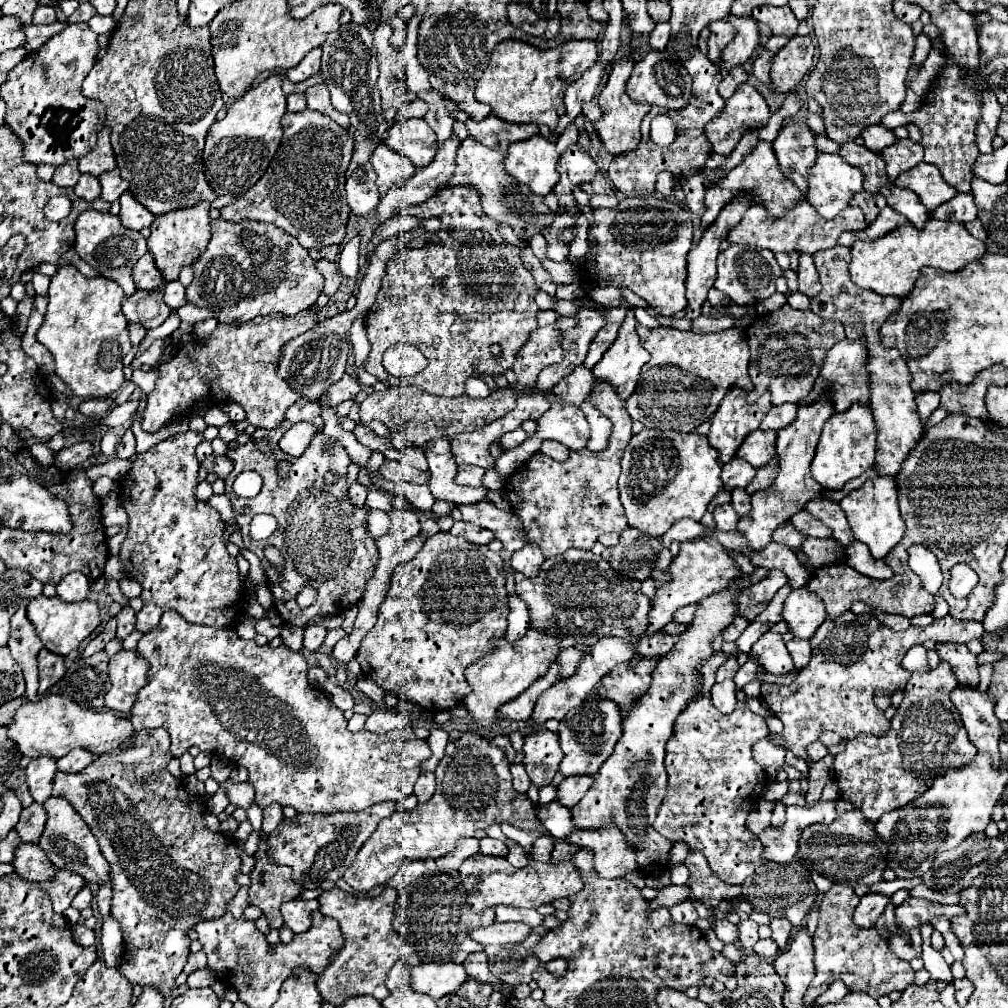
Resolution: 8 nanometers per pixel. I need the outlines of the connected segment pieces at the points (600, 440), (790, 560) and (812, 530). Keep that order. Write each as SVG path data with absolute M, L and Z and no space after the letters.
M587 397L583 403L581 403L581 411L585 413L589 425L591 425L591 439L587 441L587 449L591 451L601 451L607 447L607 439L609 439L609 433L611 433L611 421L607 421L605 415L601 415L593 403L591 403L591 397Z
M769 543L767 549L761 549L761 551L755 551L755 555L751 555L755 567L765 567L765 569L779 569L783 571L787 577L789 577L789 583L793 589L801 587L807 583L807 571L803 571L799 559L795 559L795 553L785 547L785 545L779 545L779 543Z
M799 511L791 517L791 525L803 533L803 535L811 535L811 537L827 537L831 535L831 529L825 527L819 519L815 519L813 515L807 515L807 511Z

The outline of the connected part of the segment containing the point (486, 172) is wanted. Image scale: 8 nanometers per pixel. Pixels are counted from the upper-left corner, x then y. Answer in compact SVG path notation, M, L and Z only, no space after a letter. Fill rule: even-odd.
M467 137L465 141L461 141L457 151L455 173L445 185L449 187L449 185L467 183L467 187L475 187L475 191L479 191L481 207L491 219L511 225L515 235L519 235L521 239L529 239L535 233L541 233L541 229L549 225L547 215L551 211L549 207L543 205L541 195L533 195L533 191L527 185L521 185L507 175L507 171L503 169L503 159L505 159L505 153L487 149L485 145L479 145L475 139Z

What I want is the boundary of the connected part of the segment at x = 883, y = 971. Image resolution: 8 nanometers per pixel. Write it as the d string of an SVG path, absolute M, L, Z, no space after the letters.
M833 885L823 895L823 901L819 905L819 925L813 935L815 977L803 997L805 1005L815 1003L817 995L821 995L837 979L845 981L845 985L851 991L863 991L875 999L881 995L889 995L895 989L903 991L907 985L913 985L915 971L907 961L897 959L887 949L887 941L875 931L875 927L857 929L853 925L851 915L857 903L859 903L859 897L847 885Z

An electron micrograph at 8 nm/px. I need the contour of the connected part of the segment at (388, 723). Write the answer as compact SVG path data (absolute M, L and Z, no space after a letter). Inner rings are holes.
M377 709L365 723L365 729L371 733L389 733L393 729L409 727L411 719L407 713L395 713L395 711L381 711Z

